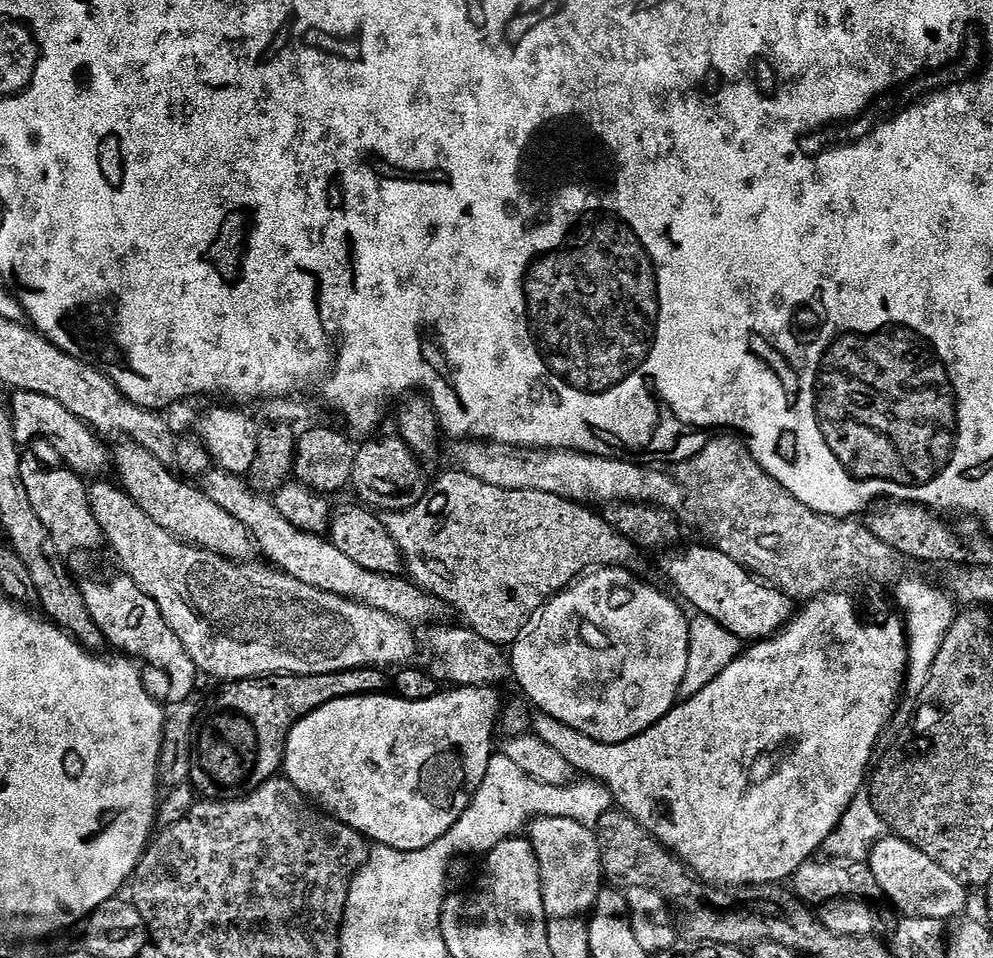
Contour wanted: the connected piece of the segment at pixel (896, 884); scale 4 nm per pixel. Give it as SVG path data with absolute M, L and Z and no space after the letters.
M885 835L883 840L874 845L866 860L881 893L885 897L888 895L901 908L904 916L921 916L945 922L959 917L959 912L968 900L967 894L969 895L965 885L960 884L958 878L946 874L946 870L942 870L938 862L922 854L922 850L918 850L908 840L896 836Z

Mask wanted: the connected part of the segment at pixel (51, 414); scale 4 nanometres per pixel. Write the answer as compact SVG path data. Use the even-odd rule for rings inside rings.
M16 392L14 398L16 398L14 431L17 445L25 446L24 444L41 436L64 459L61 461L71 468L77 476L100 478L103 477L100 475L107 468L109 471L110 448L100 441L103 439L93 429L82 423L74 414L70 414L70 410L66 410L66 406L62 406L62 402L54 402L54 398L46 398L46 394L34 394L33 392Z

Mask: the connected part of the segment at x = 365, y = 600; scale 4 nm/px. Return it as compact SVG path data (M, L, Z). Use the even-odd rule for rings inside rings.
M213 470L202 477L202 491L205 496L218 502L218 506L222 506L222 510L226 510L226 514L230 514L235 520L242 522L242 526L254 541L258 552L260 548L261 554L268 559L265 561L269 565L275 566L285 576L293 576L298 578L298 582L306 582L306 586L314 586L318 590L326 590L330 594L345 596L347 600L357 600L359 604L365 604L374 610L382 610L382 614L390 614L409 626L417 626L416 624L428 626L433 622L443 621L440 619L446 612L446 606L439 598L423 592L419 584L413 584L411 579L405 578L403 575L383 576L377 572L362 570L362 566L358 566L358 562L346 558L346 554L342 554L342 550L338 550L338 546L334 546L331 539L325 538L323 535L315 536L309 532L298 531L294 526L290 526L290 522L286 522L286 518L282 518L282 514L278 514L275 503L267 495L255 492L250 487L247 479L231 476L229 472Z

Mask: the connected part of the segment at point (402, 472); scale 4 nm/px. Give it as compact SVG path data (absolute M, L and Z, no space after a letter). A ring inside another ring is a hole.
M399 435L384 436L381 440L372 440L369 444L360 444L354 458L351 487L360 495L359 503L377 513L393 512L399 514L412 508L426 491L421 461L406 446Z

